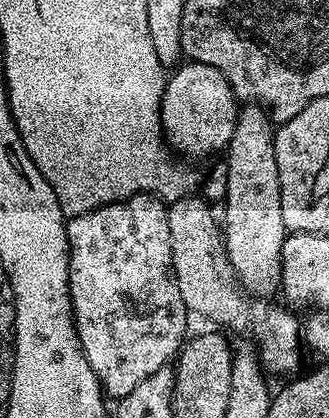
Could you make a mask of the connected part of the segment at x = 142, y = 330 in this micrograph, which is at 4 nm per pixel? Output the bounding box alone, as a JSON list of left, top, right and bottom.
[67,194,189,398]

